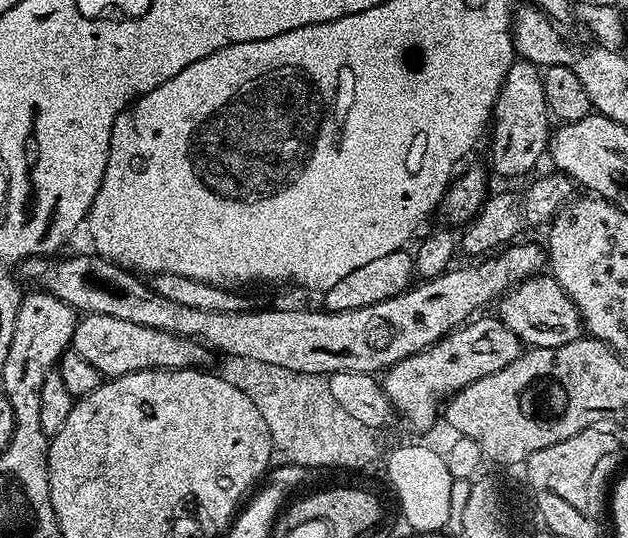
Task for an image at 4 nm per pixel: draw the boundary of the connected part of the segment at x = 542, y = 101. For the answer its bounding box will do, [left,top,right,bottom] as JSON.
[489,60,551,173]

